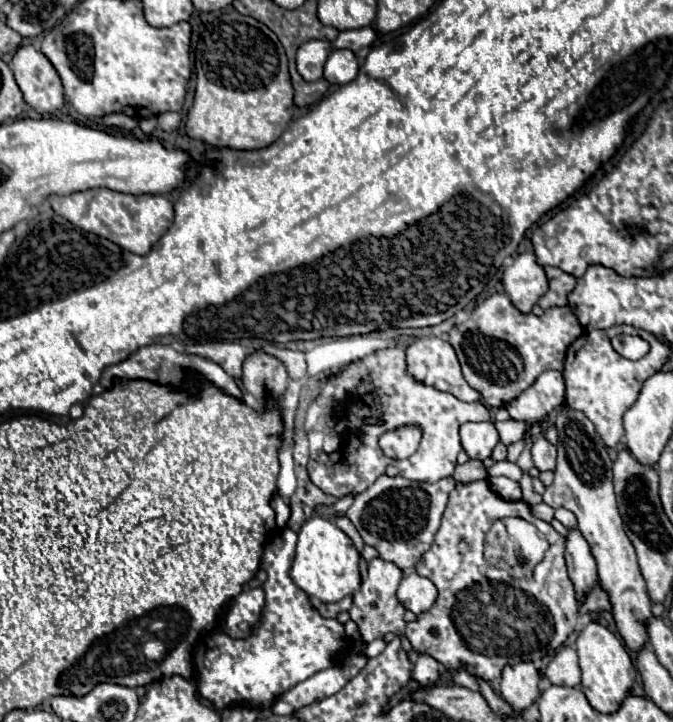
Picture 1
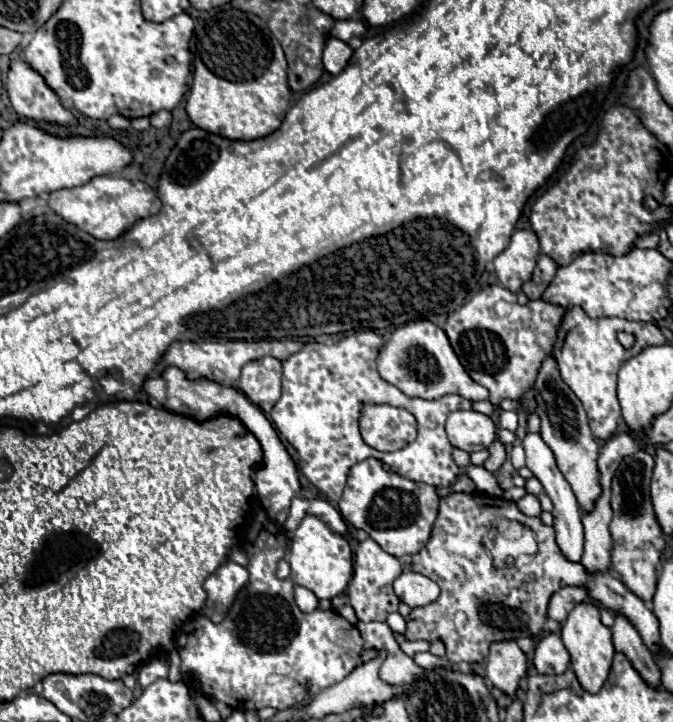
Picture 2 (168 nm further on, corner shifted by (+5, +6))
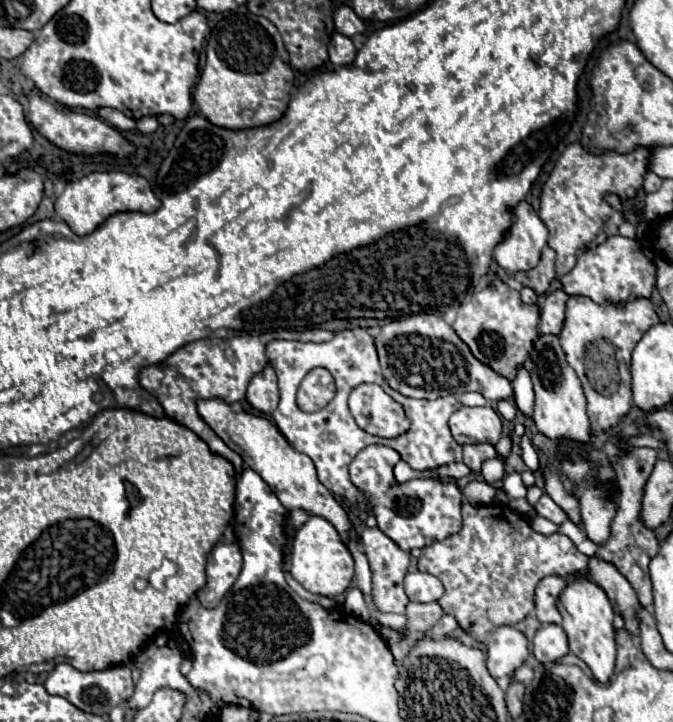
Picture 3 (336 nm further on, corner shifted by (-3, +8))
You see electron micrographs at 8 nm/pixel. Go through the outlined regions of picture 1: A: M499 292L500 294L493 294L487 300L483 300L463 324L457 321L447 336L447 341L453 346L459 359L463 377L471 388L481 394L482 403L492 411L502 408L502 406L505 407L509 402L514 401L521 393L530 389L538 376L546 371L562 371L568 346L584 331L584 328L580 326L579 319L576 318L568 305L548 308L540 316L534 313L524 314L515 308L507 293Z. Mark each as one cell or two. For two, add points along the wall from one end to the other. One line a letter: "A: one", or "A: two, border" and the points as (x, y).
A: one

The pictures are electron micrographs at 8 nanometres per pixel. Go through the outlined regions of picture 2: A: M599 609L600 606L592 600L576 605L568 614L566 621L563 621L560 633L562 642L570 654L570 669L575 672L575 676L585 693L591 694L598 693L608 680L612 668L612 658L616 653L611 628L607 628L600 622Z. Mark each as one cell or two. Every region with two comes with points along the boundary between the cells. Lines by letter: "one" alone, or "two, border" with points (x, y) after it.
A: one

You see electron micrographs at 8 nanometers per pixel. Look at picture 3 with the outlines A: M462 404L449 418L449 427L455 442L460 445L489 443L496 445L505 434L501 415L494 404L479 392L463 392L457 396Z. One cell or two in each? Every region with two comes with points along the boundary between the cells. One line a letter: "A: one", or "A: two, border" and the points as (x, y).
A: two, border (490, 403), (486, 405), (462, 406)

